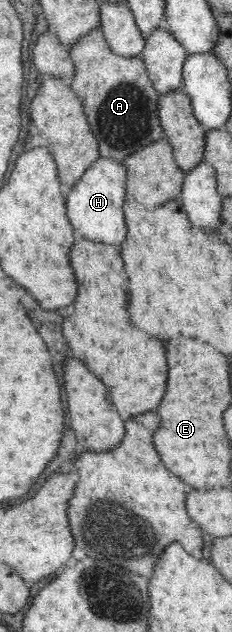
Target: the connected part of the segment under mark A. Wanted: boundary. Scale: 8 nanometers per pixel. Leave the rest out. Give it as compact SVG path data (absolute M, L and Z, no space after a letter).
M99 28L80 37L69 49L75 66L75 76L69 82L83 104L101 157L123 163L131 153L165 139L158 117L161 95L153 87L140 56L117 56Z

